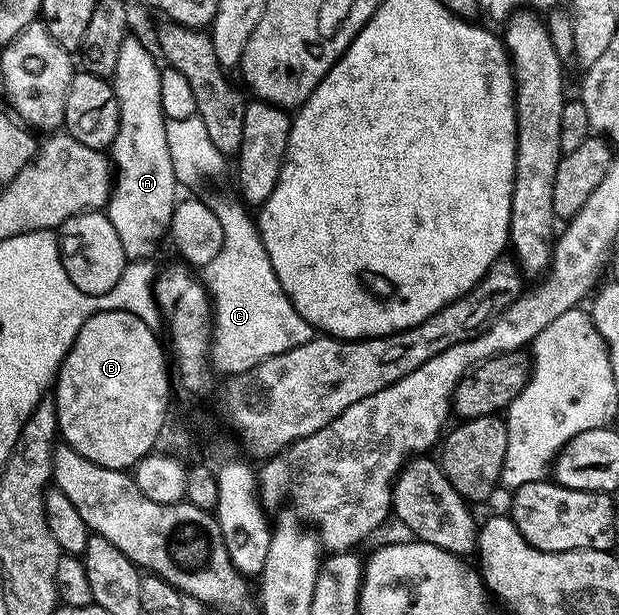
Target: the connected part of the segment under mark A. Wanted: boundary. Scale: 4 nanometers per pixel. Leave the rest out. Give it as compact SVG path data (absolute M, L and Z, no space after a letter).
M133 35L126 36L111 78L118 101L120 123L109 148L115 176L105 214L115 228L125 258L129 261L148 260L154 256L156 242L164 233L166 236L179 199L179 182L167 144L162 80L162 72L150 51Z

